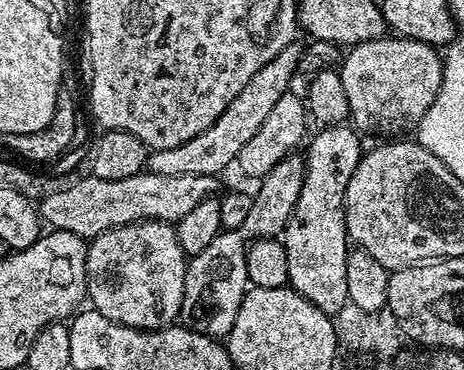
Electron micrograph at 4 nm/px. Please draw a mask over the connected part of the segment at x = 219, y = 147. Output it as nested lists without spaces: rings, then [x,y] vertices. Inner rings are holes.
[[[294,43],[283,47],[271,63],[263,63],[251,79],[231,99],[229,106],[195,139],[187,139],[187,143],[179,143],[179,147],[170,149],[154,149],[150,152],[147,162],[148,172],[155,175],[211,175],[217,177],[225,168],[232,166],[236,162],[239,151],[259,132],[266,122],[267,115],[274,109],[275,103],[282,98],[283,94],[290,92],[293,81],[293,72],[297,69],[297,64],[301,61],[300,44]]]

